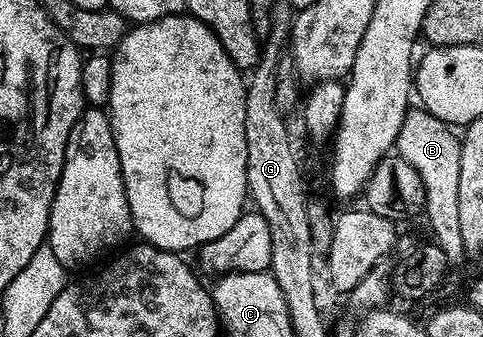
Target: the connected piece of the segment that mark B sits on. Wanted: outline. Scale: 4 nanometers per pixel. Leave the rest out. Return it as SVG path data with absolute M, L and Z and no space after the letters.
M411 107L398 133L395 151L403 160L409 161L420 174L426 191L424 216L435 233L434 242L438 243L441 249L445 249L448 260L455 261L465 255L458 208L461 144L458 136L455 137L450 131L452 130L448 124L433 117L422 107Z

